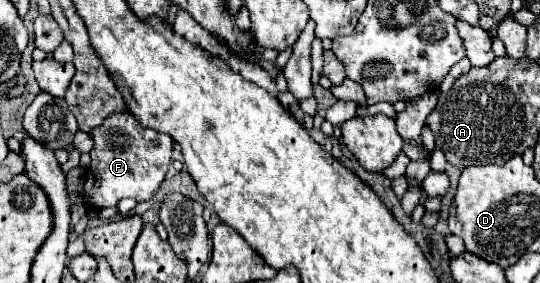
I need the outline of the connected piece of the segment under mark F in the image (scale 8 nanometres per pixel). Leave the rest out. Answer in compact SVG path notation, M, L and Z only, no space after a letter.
M119 112L119 116L109 116L95 132L91 132L95 142L91 154L89 172L85 172L83 196L89 208L101 210L117 206L123 198L135 198L137 202L149 200L161 186L167 168L171 164L173 140L169 134L161 134L151 128L143 128L133 114Z

